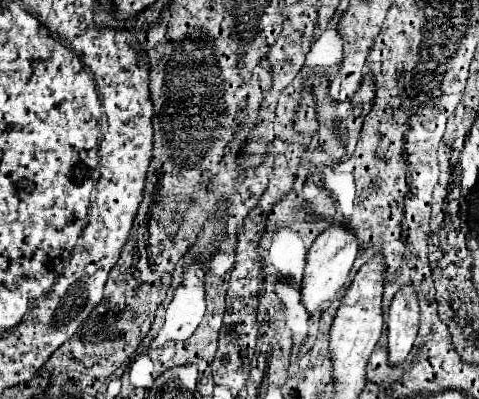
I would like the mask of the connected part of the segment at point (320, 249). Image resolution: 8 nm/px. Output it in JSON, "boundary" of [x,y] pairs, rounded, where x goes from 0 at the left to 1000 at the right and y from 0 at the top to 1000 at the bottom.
{"boundary":[[[691,561],[658,596],[658,607],[645,622],[637,682],[628,697],[628,757],[645,787],[670,782],[678,767],[691,762],[691,752],[724,707],[741,642],[745,642],[745,602],[724,566]]]}

